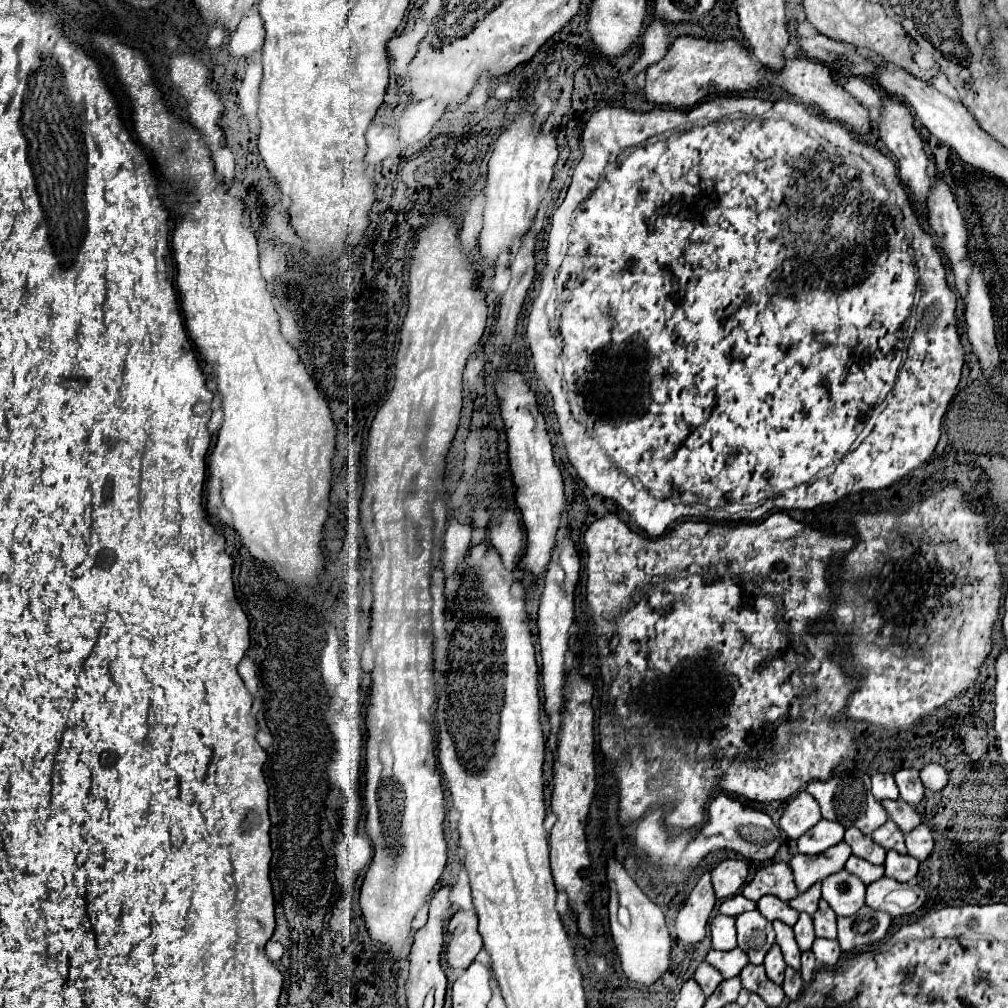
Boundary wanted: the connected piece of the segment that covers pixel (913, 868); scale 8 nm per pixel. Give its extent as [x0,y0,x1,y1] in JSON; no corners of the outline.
[885,851,919,883]

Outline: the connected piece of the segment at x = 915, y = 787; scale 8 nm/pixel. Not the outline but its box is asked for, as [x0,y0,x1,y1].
[895,769,925,805]

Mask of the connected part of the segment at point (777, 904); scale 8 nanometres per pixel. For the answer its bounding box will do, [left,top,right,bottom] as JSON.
[757,895,799,927]

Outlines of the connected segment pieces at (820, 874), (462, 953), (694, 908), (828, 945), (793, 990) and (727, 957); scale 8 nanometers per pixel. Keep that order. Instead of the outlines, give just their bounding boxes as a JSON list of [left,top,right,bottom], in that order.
[[789,841,851,891],[445,911,483,969],[675,873,715,943],[811,939,841,967],[783,967,803,1001],[705,947,749,979]]

